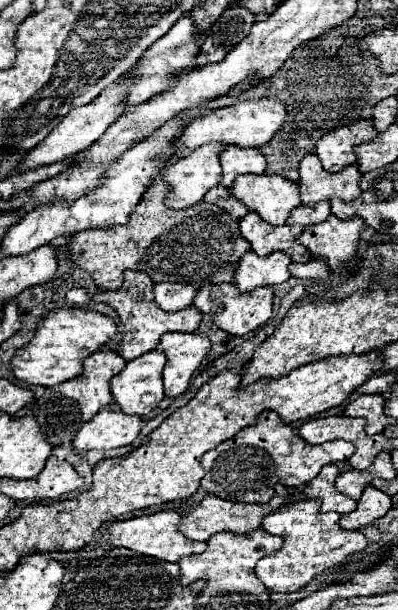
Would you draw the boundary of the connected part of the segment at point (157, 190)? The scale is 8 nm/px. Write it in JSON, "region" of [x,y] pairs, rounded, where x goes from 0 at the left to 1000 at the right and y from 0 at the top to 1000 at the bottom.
{"region":[[[392,289],[352,334],[337,341],[322,367],[211,377],[181,390],[171,403],[181,426],[231,449],[246,472],[302,472],[317,439],[357,443],[387,462],[462,462],[482,466],[492,475],[513,466],[588,459],[598,426],[628,410],[623,393],[603,387],[598,361],[523,331],[462,344],[432,344],[412,334],[417,318],[422,302]]]}

